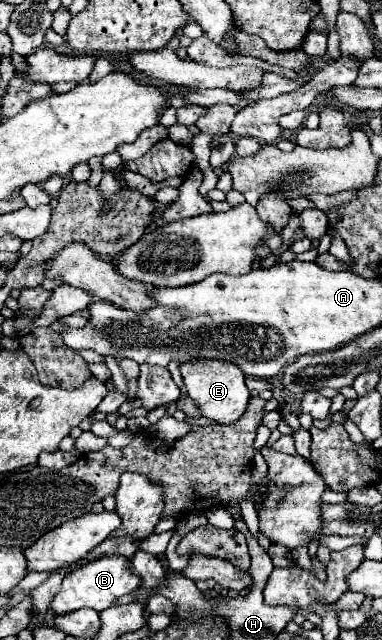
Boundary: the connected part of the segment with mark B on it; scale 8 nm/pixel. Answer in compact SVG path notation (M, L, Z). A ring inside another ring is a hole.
M101 556L99 560L89 562L85 568L71 572L69 576L65 576L61 590L53 598L51 610L55 614L67 614L79 608L93 608L97 612L109 608L117 598L121 598L123 594L131 594L141 584L141 578L129 572L127 562L129 560L121 560L121 556Z

